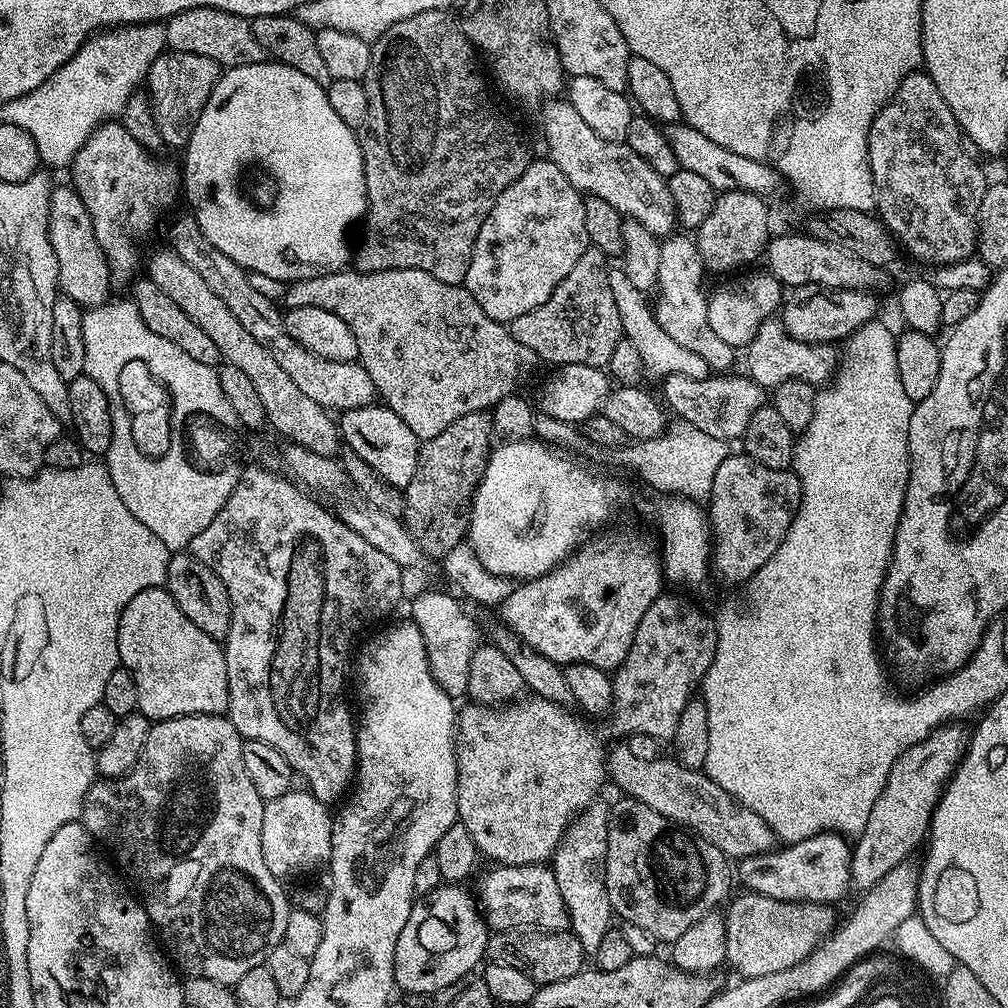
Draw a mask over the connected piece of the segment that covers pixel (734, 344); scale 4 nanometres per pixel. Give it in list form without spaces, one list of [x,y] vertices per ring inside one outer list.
[[[763,271],[756,272],[753,276],[744,276],[741,280],[725,279],[728,281],[716,293],[707,297],[710,327],[713,328],[714,334],[718,334],[718,338],[722,338],[722,342],[726,342],[731,348],[747,349],[754,334],[758,334],[762,322],[771,319],[785,299],[786,292],[780,281],[771,271]]]

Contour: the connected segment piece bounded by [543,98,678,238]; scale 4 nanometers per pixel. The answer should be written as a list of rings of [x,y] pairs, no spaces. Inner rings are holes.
[[[567,98],[549,99],[543,108],[547,159],[552,160],[562,174],[566,174],[568,181],[581,194],[610,202],[610,206],[614,206],[621,216],[637,220],[658,238],[670,237],[677,231],[676,207],[674,198],[670,198],[667,179],[654,171],[646,158],[638,158],[627,142],[619,144],[598,138]]]

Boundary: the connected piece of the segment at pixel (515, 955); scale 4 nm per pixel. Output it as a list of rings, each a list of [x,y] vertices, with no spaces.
[[[515,928],[509,932],[492,932],[488,938],[487,959],[493,964],[514,966],[522,970],[537,986],[550,982],[562,982],[585,967],[584,947],[571,930],[563,932],[542,932],[539,930],[521,930]]]

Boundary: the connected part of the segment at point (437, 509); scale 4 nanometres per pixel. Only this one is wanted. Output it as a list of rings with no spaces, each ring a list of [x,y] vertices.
[[[482,411],[455,419],[442,433],[421,443],[414,475],[403,489],[406,510],[402,519],[429,559],[442,560],[465,539],[472,500],[491,456],[493,442],[492,417]]]

